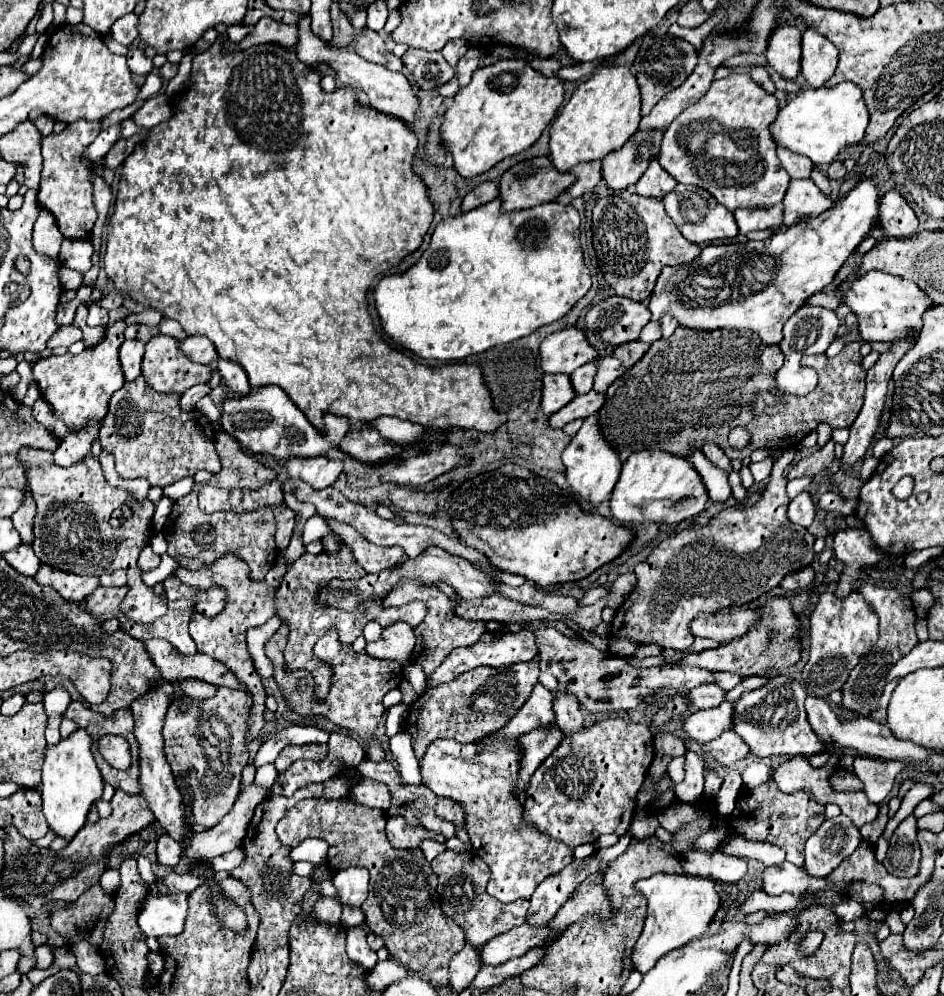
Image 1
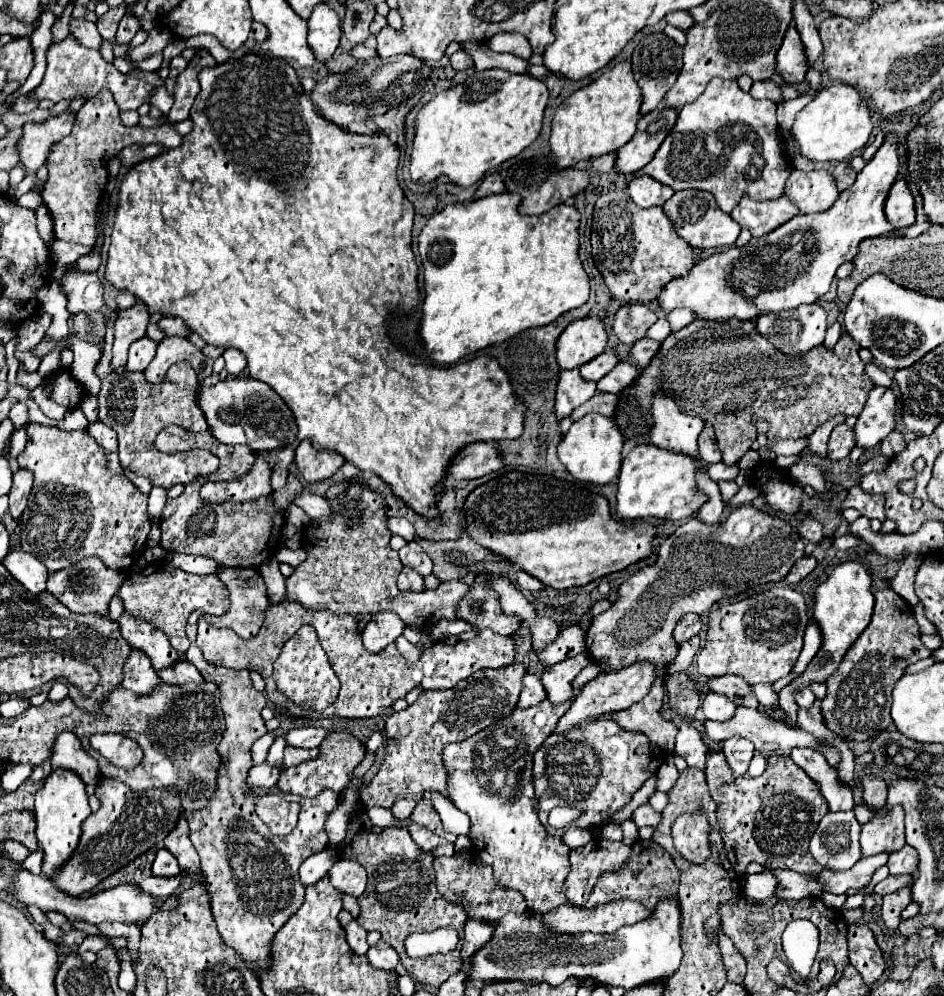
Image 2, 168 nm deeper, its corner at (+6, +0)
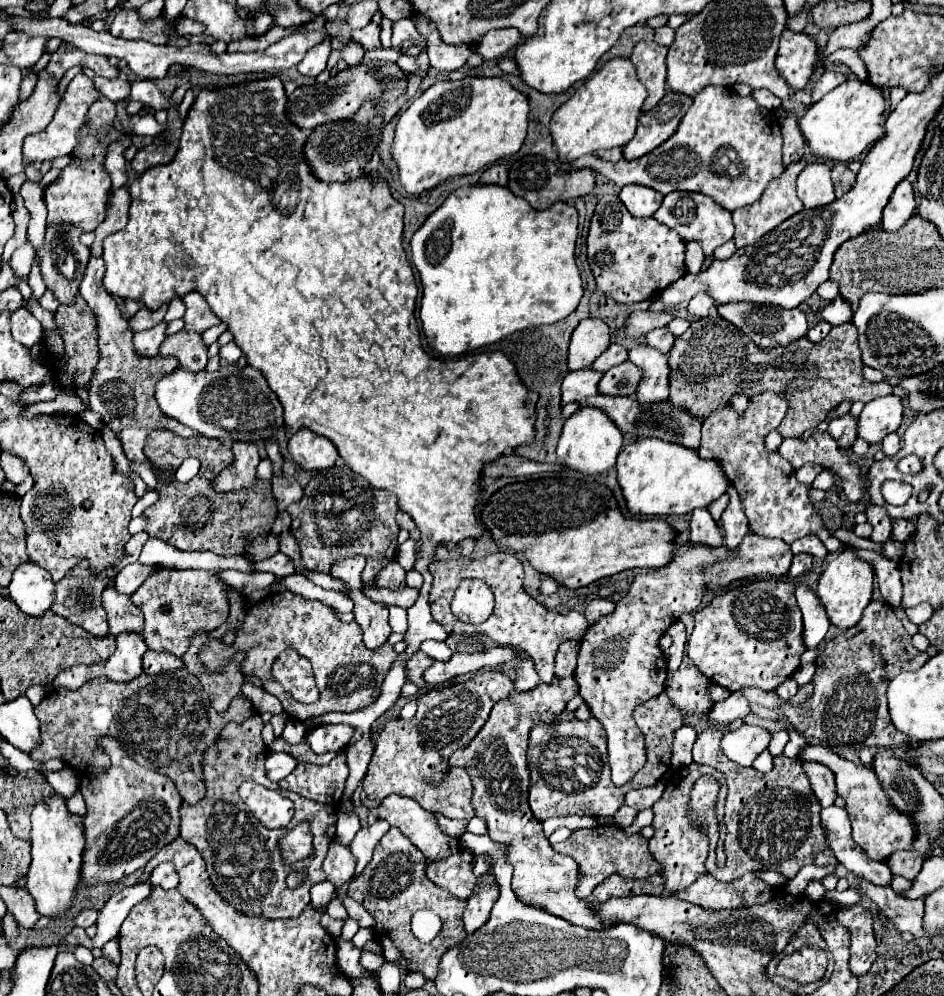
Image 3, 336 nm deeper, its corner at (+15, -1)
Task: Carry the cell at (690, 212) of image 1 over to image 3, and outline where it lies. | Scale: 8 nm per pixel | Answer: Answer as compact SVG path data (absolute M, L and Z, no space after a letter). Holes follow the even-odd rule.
M670 192L668 196L664 196L664 202L656 210L654 218L658 222L666 224L668 228L676 230L684 242L696 240L702 246L706 256L712 256L712 252L720 244L724 244L726 240L730 240L734 236L730 212L724 210L722 206L718 206L710 196L700 194L700 192Z

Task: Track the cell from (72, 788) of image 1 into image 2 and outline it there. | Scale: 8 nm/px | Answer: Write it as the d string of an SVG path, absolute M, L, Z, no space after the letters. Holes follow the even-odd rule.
M57 769L45 779L45 787L35 795L35 821L37 821L37 839L43 851L43 873L53 879L59 869L69 861L73 851L79 845L81 823L91 815L91 807L87 803L85 783L73 773Z

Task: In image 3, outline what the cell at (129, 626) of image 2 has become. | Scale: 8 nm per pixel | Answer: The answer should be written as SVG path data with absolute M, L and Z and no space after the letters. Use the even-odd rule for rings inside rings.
M108 586L108 590L104 590L102 594L102 606L108 614L110 634L122 634L122 632L134 632L140 636L144 634L144 616L136 606L132 606L130 596L116 594L116 590Z

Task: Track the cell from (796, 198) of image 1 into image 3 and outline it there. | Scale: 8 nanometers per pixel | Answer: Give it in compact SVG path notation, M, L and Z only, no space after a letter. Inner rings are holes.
M822 162L808 164L796 180L796 194L804 208L818 208L834 202L836 196L830 180L830 168Z

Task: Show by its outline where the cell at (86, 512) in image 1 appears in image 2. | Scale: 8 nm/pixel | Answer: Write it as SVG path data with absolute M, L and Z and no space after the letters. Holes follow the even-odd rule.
M31 423L27 445L17 463L35 475L27 509L21 515L21 549L45 561L51 573L87 555L101 557L109 569L127 571L143 555L151 531L147 495L127 477L117 477L105 469L105 451L87 431L61 431Z

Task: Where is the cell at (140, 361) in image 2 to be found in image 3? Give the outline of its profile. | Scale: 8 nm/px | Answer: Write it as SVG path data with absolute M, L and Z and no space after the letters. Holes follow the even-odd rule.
M160 322L158 326L154 326L150 330L134 334L132 342L134 342L136 354L140 354L140 356L156 356L162 340L166 338L164 330L166 330L166 322Z

